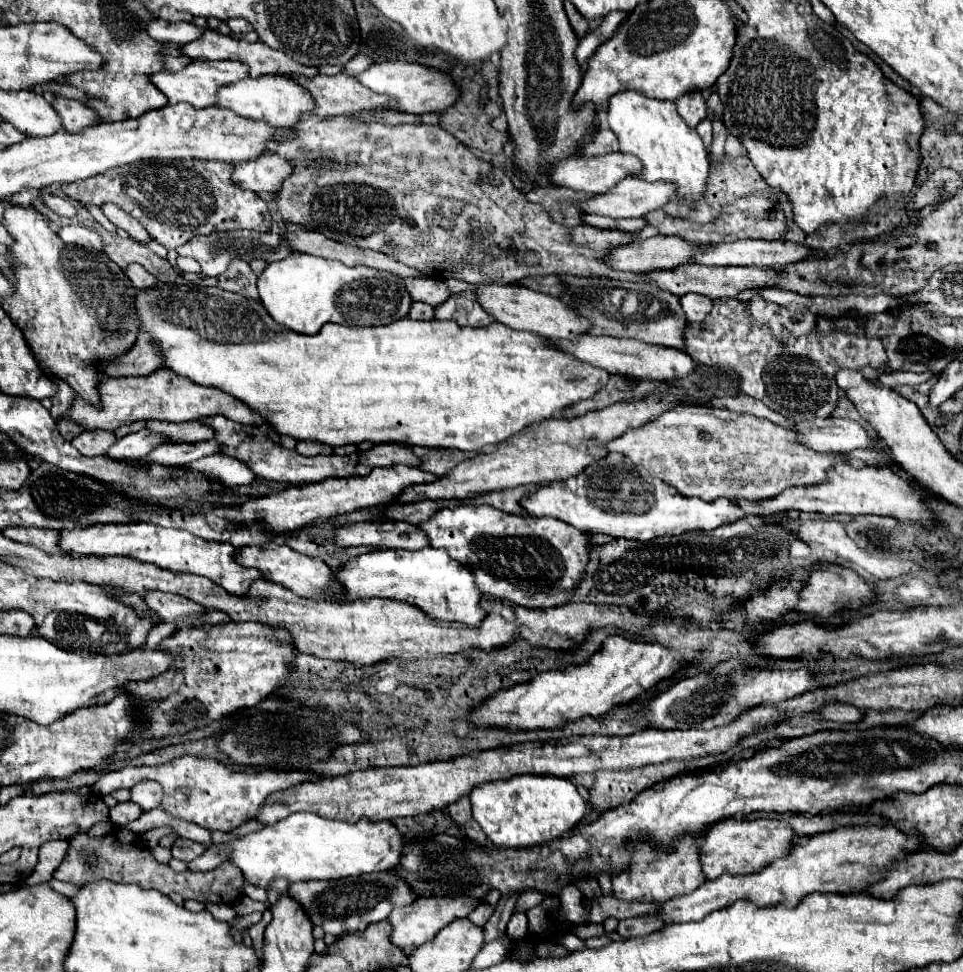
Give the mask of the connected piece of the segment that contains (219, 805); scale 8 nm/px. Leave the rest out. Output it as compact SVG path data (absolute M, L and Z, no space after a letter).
M180 757L164 765L124 767L118 771L104 773L102 779L92 789L98 795L108 795L114 789L131 789L138 781L154 779L164 787L162 799L164 811L184 821L192 821L204 829L232 831L244 825L246 821L256 819L268 795L304 781L318 781L320 777L322 775L314 771L262 771L262 773L234 771L212 757Z

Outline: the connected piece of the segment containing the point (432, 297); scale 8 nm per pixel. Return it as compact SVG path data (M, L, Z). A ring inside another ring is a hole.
M416 277L416 279L406 279L406 289L412 295L414 301L424 301L432 307L442 305L452 293L446 287L444 281L432 279L432 277Z

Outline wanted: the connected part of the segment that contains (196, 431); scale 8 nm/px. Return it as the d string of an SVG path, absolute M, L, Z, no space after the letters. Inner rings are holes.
M148 421L148 429L154 433L168 435L172 439L172 443L192 443L192 441L206 441L206 439L214 437L214 429L200 421L182 423Z

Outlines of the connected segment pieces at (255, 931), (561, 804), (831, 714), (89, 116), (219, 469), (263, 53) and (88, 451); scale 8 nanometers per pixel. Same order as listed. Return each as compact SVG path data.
M266 909L264 911L264 915L262 915L262 919L256 923L256 925L252 925L250 929L248 929L248 933L250 933L250 937L252 937L252 943L254 943L254 947L256 947L256 953L258 955L262 955L262 943L264 943L264 939L262 939L262 935L264 935L264 929L266 929L266 925L270 923L270 911Z
M520 775L508 781L482 783L470 793L472 817L480 823L486 837L496 847L532 847L568 835L584 817L586 801L578 795L576 785L560 777Z
M848 703L826 705L820 709L820 713L824 713L822 719L836 721L836 723L858 723L864 717L864 713L860 709L856 709L854 705L848 705Z
M54 97L52 105L60 113L60 117L64 121L64 129L68 129L68 133L80 133L80 129L100 123L100 121L96 121L96 113L92 113L92 109L88 109L88 105L84 105L80 101Z
M222 453L204 457L196 463L192 463L192 467L196 467L198 471L204 471L208 475L220 477L224 481L224 487L228 487L228 489L250 485L256 479L256 475L248 469L248 465L244 465L242 461L238 461L230 455L222 455Z
M204 31L204 35L198 41L192 41L188 45L182 45L182 53L188 55L190 59L208 59L208 61L242 61L250 67L252 77L260 75L304 75L304 77L316 77L320 71L318 67L308 67L300 65L298 61L292 61L292 57L284 55L282 51L270 49L262 41L248 43L246 39L234 39L228 35L222 35L218 31Z
M84 431L82 435L74 437L70 443L84 455L84 457L98 457L98 455L106 455L106 451L116 443L116 435L114 431Z

